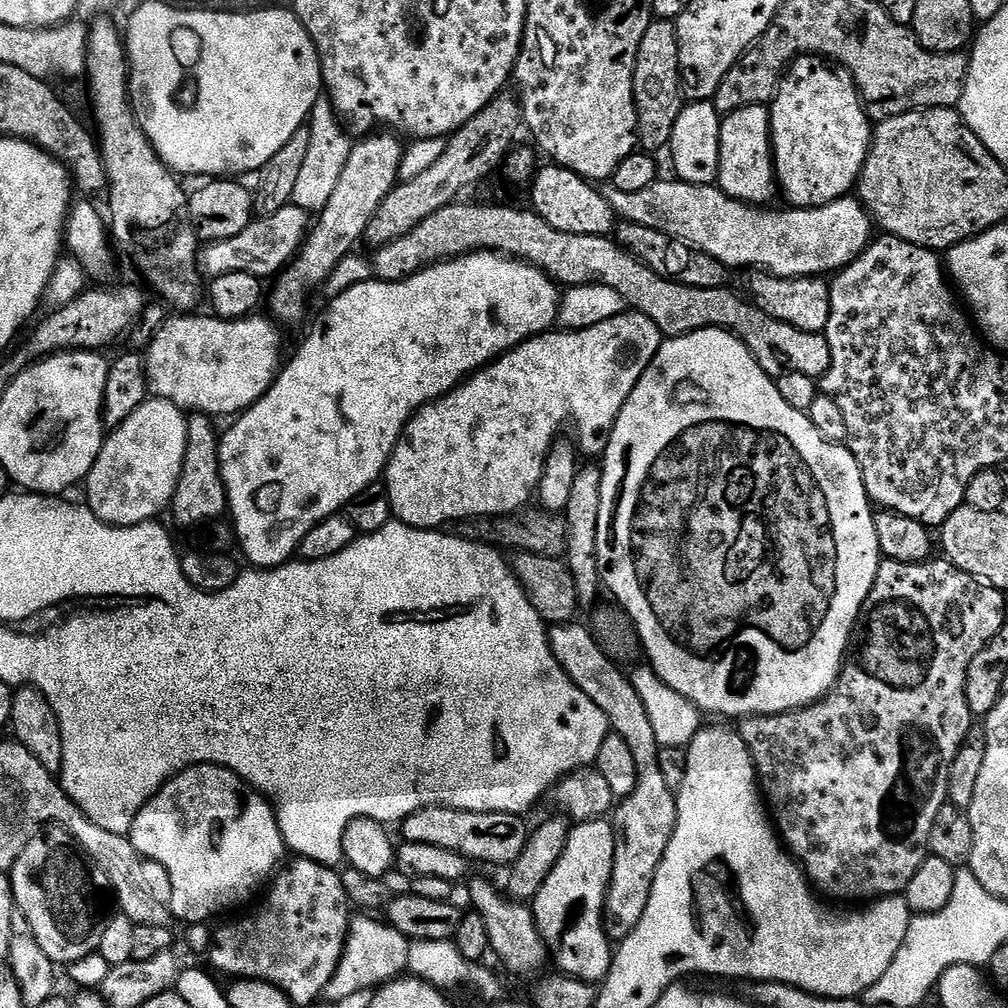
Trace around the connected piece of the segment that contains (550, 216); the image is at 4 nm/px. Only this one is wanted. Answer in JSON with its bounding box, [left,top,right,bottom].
[531,167,618,237]

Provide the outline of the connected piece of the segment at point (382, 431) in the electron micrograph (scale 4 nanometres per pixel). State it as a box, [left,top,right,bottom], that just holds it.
[220,252,561,570]

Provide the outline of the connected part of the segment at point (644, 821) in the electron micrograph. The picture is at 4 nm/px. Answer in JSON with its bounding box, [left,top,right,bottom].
[548,622,676,942]

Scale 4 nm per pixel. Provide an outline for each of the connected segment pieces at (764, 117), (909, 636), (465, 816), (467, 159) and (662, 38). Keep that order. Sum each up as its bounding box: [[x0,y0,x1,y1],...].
[[718,107,777,206],[739,558,1005,902],[399,808,530,866],[364,94,522,246],[634,19,686,154]]

